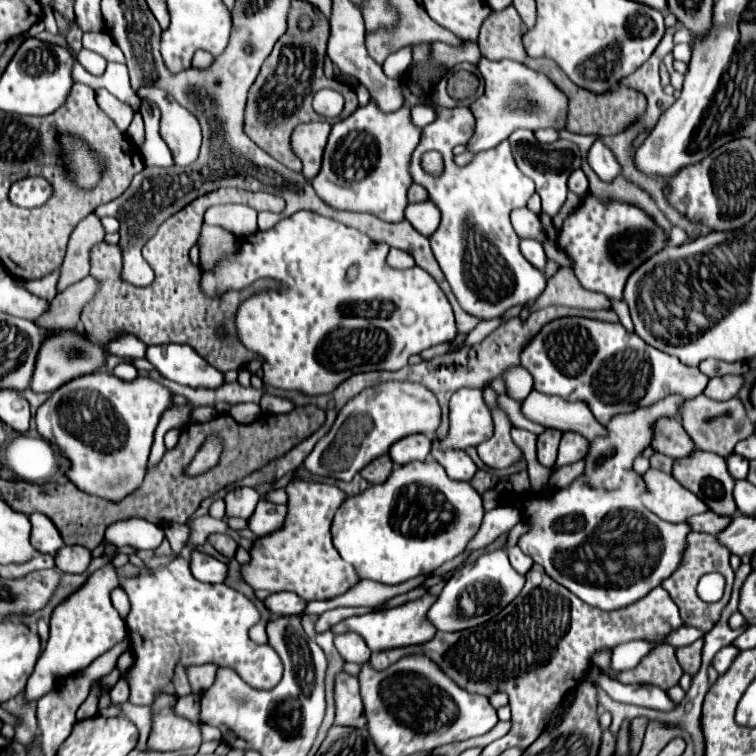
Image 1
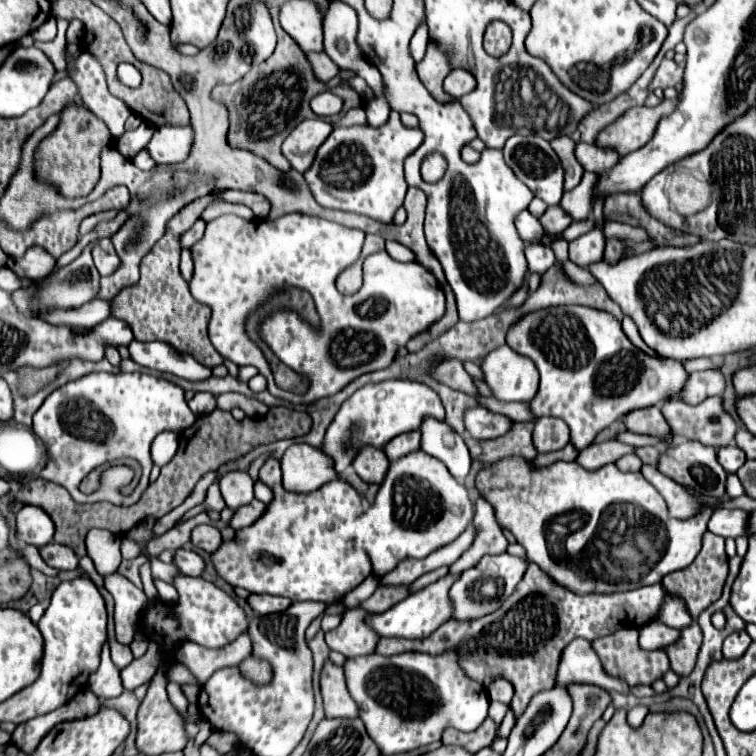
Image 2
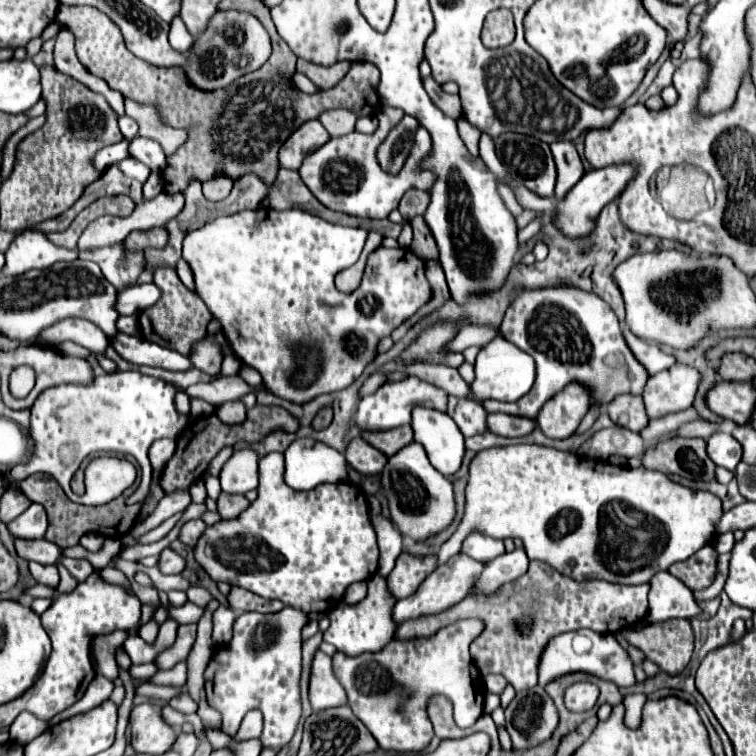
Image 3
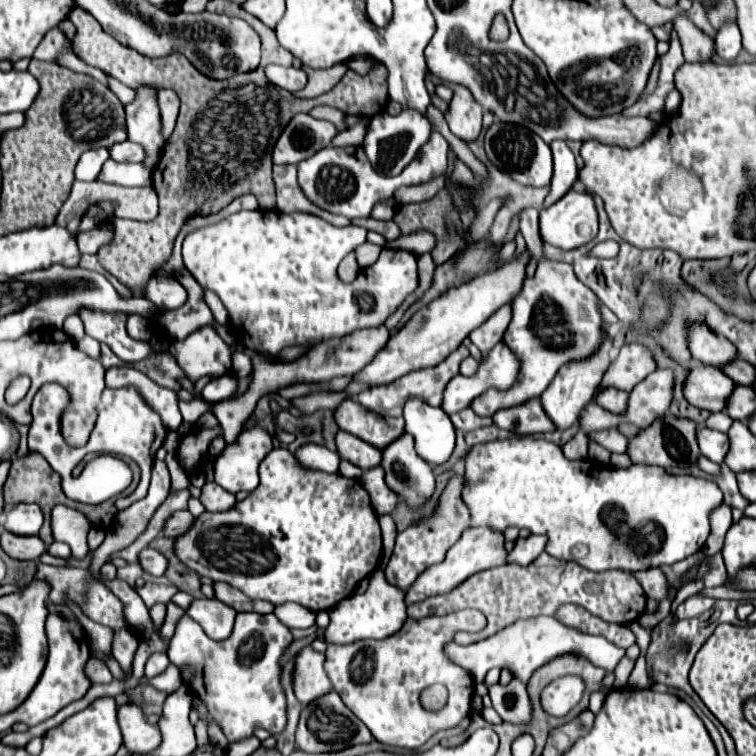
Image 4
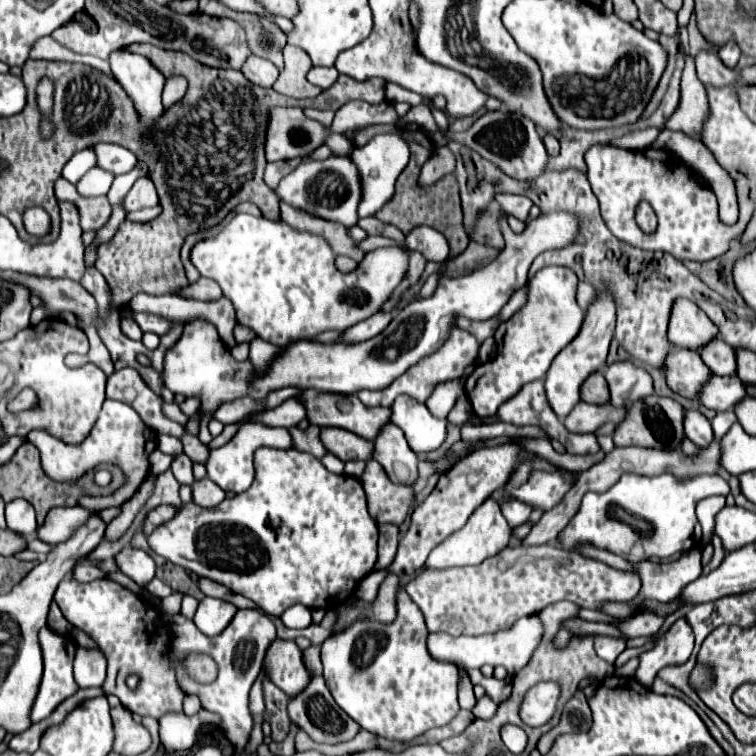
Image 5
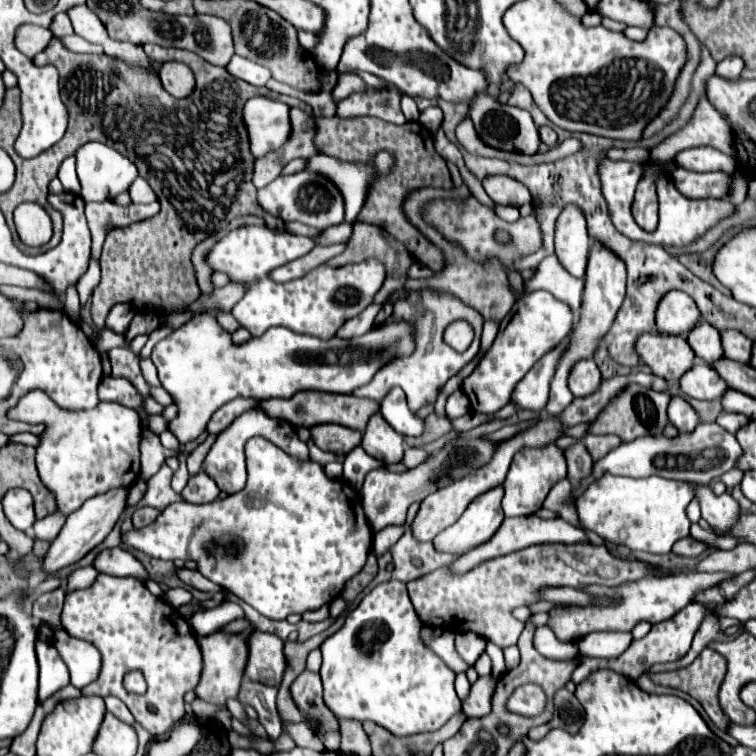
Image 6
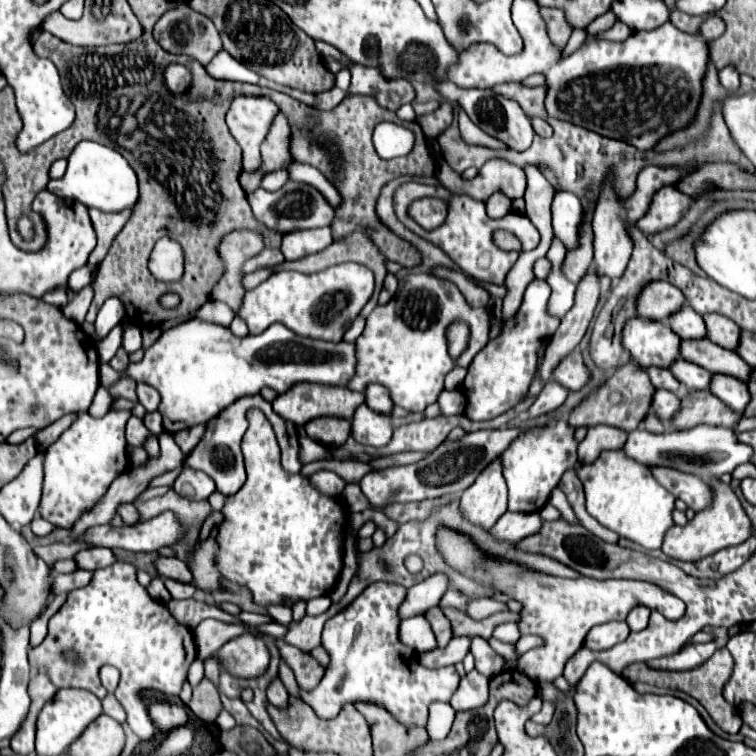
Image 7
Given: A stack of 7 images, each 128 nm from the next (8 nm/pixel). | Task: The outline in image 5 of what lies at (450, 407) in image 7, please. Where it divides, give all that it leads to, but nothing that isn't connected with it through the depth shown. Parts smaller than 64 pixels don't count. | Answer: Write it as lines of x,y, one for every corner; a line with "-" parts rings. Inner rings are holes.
460,396
456,400
456,406
452,408
452,412
448,414
448,422
462,426
470,416
472,416
472,406
468,404
468,398
466,396

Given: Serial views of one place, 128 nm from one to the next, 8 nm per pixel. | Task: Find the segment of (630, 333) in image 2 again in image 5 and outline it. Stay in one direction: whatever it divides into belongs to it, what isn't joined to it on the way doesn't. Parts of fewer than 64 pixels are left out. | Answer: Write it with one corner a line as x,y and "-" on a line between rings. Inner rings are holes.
616,362
604,370
610,388
610,406
628,406
630,402
654,392
652,376
632,362

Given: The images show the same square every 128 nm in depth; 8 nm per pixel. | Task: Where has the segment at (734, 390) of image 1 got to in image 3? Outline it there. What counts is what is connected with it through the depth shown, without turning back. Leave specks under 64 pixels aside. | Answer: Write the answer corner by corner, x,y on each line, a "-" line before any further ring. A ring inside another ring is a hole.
676,364
664,372
658,372
642,390
646,416
652,420
690,408
698,382
700,374
684,364

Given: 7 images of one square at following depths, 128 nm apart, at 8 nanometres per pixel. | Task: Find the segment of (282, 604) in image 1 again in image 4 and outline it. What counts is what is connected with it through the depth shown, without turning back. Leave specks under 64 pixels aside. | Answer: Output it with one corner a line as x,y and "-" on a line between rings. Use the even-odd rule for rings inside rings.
214,582
214,596
216,600
222,600
224,604
232,606
236,612
258,612
258,614
270,614
274,610
272,604
268,602
260,602
260,600
250,600
248,596
244,596
242,592
238,592
236,588
232,588
230,584
224,582

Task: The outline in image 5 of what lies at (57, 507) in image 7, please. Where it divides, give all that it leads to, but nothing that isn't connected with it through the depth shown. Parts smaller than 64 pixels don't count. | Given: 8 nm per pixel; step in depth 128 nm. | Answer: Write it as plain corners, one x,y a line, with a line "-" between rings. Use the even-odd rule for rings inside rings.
22,390
10,404
8,404
8,410
12,412
14,410
14,406
16,408
22,408
22,410
28,410
28,408
34,408
36,406
36,394
32,392
32,390
-
118,400
104,402
98,420
92,426
92,432
80,444
66,444
44,430
30,432
28,440
40,450
40,460
42,460
44,472
54,482
68,482
68,484
78,482
88,470
94,470
98,464
114,464
124,472
126,482
114,494
98,496
98,498
82,496
78,500
78,506
82,506
86,510
104,510
104,508
120,506
120,504
128,502
134,496
134,492
138,490
138,486
142,484
142,480
146,478
148,468
150,468
148,454
156,448
156,434
150,428
146,430
146,424
140,420
140,416
134,412
134,408
128,408
128,404
118,402

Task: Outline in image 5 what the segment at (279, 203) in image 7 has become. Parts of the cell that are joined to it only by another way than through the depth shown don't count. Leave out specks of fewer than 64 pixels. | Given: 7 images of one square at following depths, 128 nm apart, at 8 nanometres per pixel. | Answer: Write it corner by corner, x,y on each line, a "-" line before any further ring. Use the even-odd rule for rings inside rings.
330,156
320,162
304,158
296,170
292,170
288,176
280,180
274,192
282,202
290,204
292,208
304,210
312,216
346,226
356,224
356,208
360,202
360,176
356,172
356,166
352,166
348,158

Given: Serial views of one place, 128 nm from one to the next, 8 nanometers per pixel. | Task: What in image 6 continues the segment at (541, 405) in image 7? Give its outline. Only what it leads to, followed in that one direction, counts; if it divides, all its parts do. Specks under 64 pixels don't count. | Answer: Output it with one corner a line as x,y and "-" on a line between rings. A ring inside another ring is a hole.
594,242
590,248
590,258
588,258
588,268
586,268
586,288
584,288
580,320
572,330
572,340
570,340
558,368
556,368
556,374
552,378
550,398
544,408
546,414
558,414
568,406
568,402
574,400
572,392
568,390
568,372
570,372
572,364
576,364
576,360
590,358
594,354
596,342
602,340
604,334
608,332
608,328
612,326
612,320
624,300
624,292
626,292
626,264
610,248
606,248
600,242

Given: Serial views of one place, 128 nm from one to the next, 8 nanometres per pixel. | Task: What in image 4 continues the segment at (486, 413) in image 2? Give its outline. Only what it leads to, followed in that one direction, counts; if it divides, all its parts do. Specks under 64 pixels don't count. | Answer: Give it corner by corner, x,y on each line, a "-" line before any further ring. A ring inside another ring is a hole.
530,398
514,408
502,408
492,418
498,428
514,432
516,426
516,434
540,434
556,430
556,426
552,426
552,420
544,412
538,398

